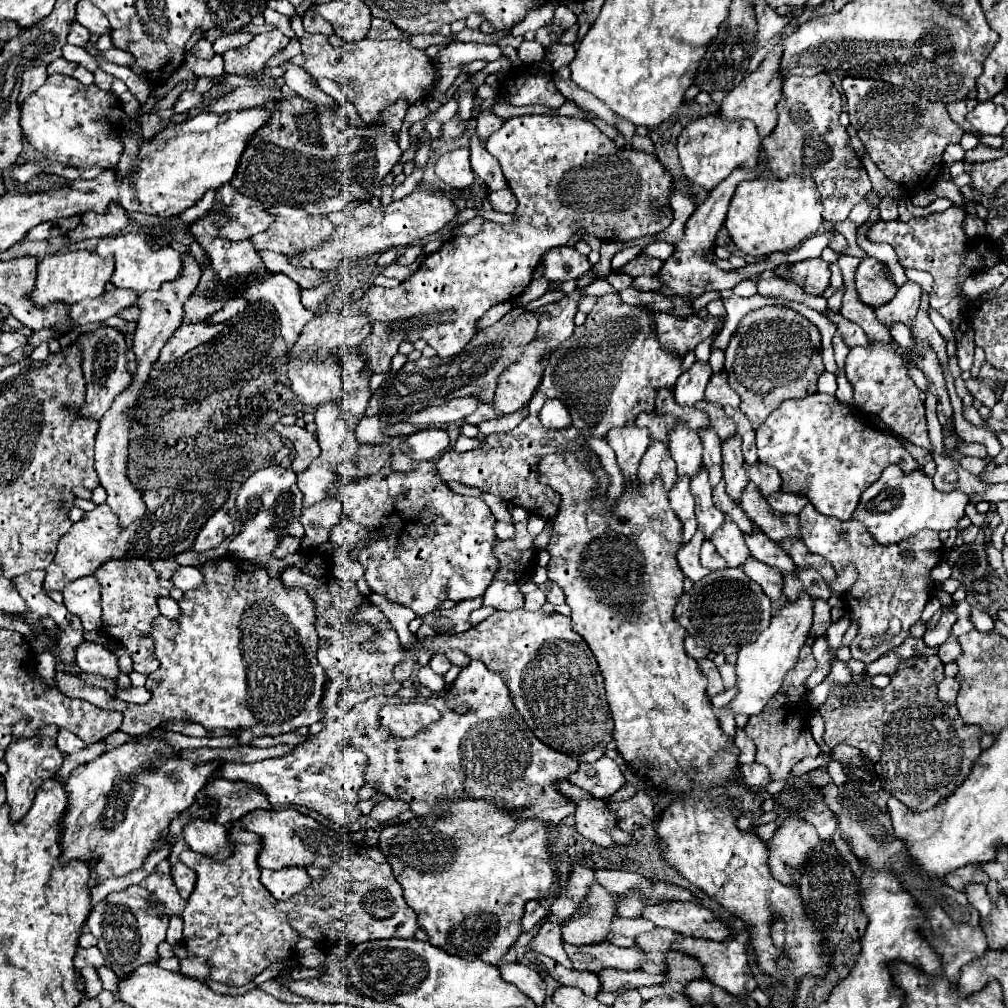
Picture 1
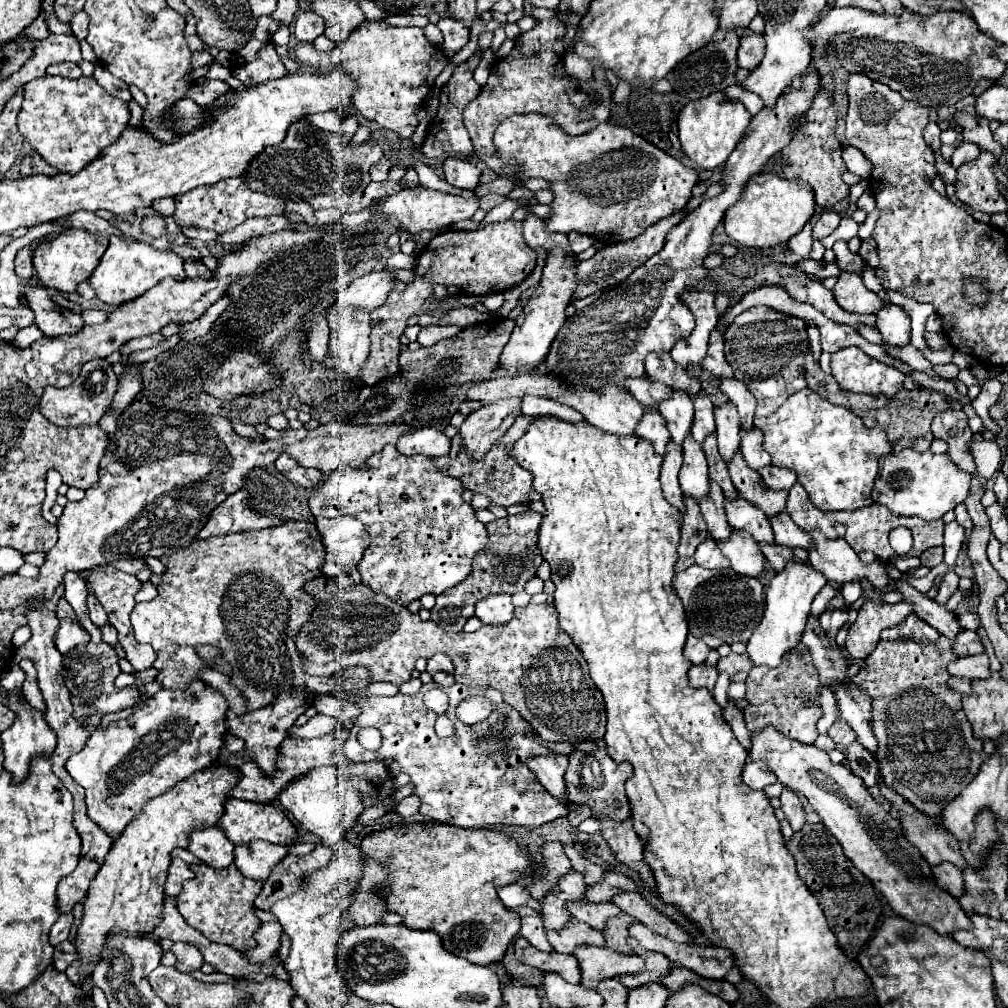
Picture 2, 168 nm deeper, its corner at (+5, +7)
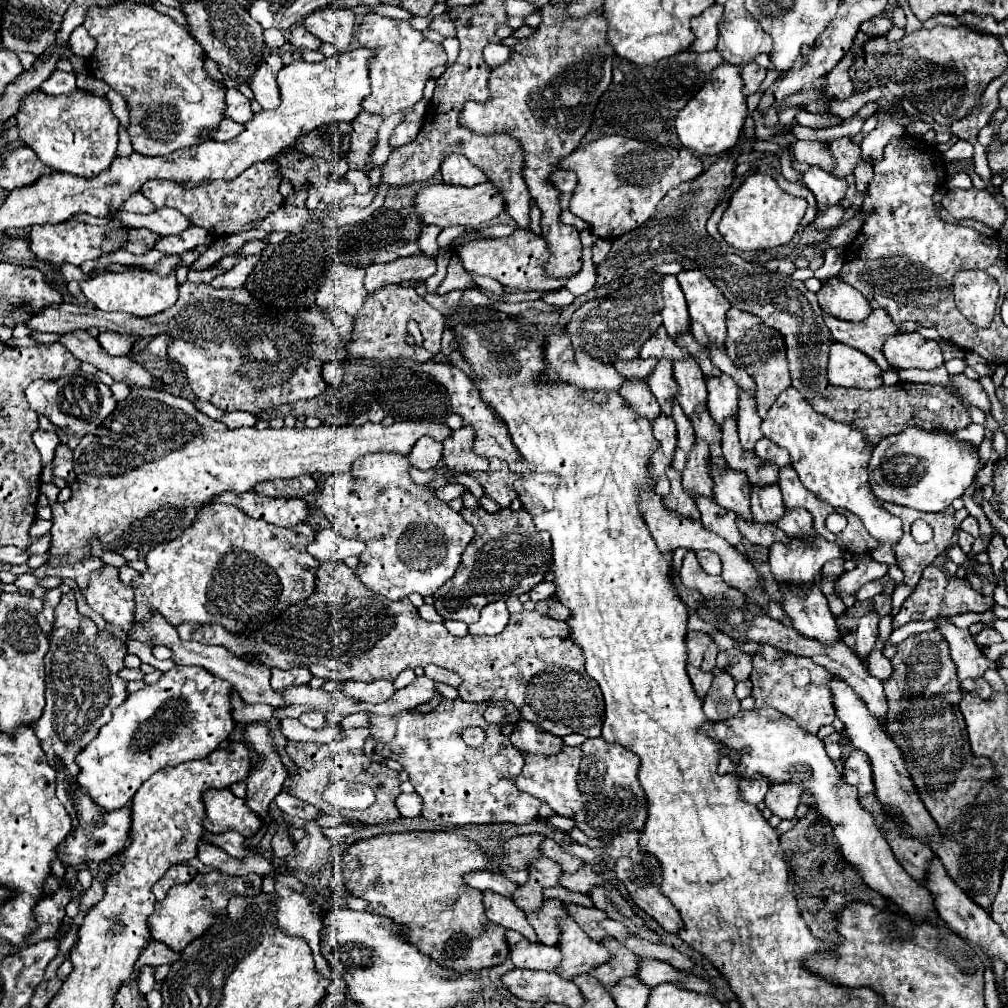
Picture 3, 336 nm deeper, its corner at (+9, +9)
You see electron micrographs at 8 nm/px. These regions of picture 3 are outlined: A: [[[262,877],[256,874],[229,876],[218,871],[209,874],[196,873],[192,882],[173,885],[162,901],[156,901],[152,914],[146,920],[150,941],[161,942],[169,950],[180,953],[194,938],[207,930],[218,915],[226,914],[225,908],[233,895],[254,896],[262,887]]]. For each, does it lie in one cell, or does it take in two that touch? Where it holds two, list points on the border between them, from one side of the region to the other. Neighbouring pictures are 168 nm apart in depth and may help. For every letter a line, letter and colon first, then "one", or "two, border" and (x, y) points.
A: one

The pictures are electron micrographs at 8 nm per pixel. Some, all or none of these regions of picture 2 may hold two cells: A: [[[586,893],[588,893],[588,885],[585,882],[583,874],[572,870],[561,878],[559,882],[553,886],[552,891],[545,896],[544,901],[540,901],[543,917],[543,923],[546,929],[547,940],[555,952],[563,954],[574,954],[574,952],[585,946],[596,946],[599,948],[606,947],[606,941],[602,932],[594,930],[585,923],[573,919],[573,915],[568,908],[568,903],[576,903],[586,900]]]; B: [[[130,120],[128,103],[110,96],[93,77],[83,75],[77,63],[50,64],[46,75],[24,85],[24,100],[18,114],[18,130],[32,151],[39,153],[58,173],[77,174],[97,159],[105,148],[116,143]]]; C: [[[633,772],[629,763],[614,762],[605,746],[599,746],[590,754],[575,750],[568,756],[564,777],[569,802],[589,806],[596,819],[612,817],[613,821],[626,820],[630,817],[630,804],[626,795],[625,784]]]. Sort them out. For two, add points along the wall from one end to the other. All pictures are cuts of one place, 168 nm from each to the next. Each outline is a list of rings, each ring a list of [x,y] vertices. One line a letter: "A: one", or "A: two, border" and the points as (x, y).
A: two, border (572, 919), (560, 930), (548, 929), (546, 931)
B: two, border (46, 75), (55, 74), (71, 78), (83, 76)
C: one

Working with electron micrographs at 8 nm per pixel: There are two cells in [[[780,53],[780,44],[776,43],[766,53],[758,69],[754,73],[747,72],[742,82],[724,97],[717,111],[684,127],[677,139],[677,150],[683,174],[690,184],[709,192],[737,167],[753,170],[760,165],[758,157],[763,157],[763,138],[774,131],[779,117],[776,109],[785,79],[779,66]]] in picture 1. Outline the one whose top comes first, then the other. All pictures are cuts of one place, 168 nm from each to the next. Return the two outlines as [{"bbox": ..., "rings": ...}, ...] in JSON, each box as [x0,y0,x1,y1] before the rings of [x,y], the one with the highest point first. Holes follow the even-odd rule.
[{"bbox":[717,43,785,138],"rings":[[[776,43],[776,45],[766,53],[758,69],[756,69],[754,73],[747,72],[742,82],[734,87],[733,91],[730,91],[730,93],[724,97],[721,104],[717,106],[719,118],[722,118],[724,121],[748,119],[754,123],[761,138],[770,136],[770,133],[774,131],[777,124],[776,122],[778,121],[779,113],[776,109],[779,99],[782,97],[785,79],[779,66],[780,53],[780,44]]]},{"bbox":[677,110,763,191],"rings":[[[718,110],[699,117],[688,123],[677,139],[679,162],[685,179],[704,191],[714,190],[732,171],[737,170],[737,167],[753,170],[760,165],[758,157],[763,157],[762,141],[763,138],[758,134],[754,123],[748,119],[724,121],[719,118]]]}]

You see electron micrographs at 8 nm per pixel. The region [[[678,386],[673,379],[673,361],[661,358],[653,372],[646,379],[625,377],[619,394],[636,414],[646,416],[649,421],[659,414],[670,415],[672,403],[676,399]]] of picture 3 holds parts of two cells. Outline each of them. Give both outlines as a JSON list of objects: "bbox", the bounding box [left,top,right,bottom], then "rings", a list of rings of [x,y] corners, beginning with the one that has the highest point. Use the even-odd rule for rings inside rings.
[{"bbox":[646,358,678,415],"rings":[[[667,358],[658,360],[653,372],[646,380],[662,413],[670,415],[672,403],[676,399],[678,391],[678,386],[673,379],[673,361]]]},{"bbox":[619,377,662,421],"rings":[[[625,377],[619,394],[636,414],[646,416],[649,421],[662,414],[661,407],[651,392],[647,380],[641,377]]]}]

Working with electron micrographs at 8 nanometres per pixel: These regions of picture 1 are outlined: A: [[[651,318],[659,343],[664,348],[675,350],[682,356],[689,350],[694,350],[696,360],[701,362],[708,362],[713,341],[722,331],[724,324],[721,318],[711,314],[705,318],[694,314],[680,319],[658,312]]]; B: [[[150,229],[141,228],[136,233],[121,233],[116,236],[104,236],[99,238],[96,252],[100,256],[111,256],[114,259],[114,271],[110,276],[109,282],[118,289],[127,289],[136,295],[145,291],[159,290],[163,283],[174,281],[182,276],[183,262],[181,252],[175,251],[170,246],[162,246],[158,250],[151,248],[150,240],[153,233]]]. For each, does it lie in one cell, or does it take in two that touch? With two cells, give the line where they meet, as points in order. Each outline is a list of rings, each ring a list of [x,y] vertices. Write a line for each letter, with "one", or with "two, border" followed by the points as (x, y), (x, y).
A: two, border (722, 326), (707, 337), (692, 349)
B: one

